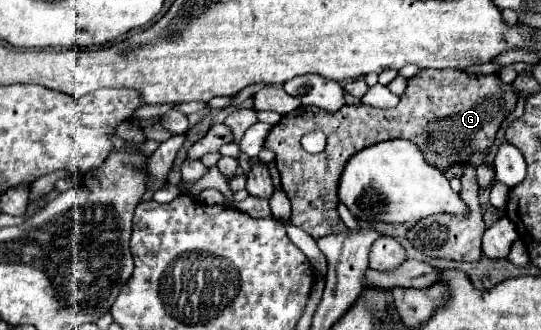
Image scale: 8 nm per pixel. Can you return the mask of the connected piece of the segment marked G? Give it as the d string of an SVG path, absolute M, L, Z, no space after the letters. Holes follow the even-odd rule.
M422 70L418 76L408 80L408 88L400 98L400 104L394 108L372 108L366 104L356 104L356 106L344 106L332 114L324 112L316 106L300 106L300 108L292 110L290 114L282 116L282 120L276 126L272 126L272 130L268 132L268 136L264 140L264 148L272 150L276 154L276 166L282 176L282 188L292 202L290 222L294 226L302 228L304 232L308 232L314 240L328 236L336 230L346 230L342 218L338 216L338 182L340 182L344 166L348 164L348 160L354 154L358 154L360 150L364 150L372 144L378 144L382 140L406 138L406 140L416 142L418 148L422 148L428 164L438 166L440 170L446 170L454 164L460 164L460 162L472 158L476 152L488 150L500 124L504 122L508 112L514 110L516 98L518 98L518 92L510 84L500 82L500 78L496 74L470 76L460 70ZM314 130L322 130L326 134L328 144L322 154L308 154L300 144L300 138L308 132L314 132Z

